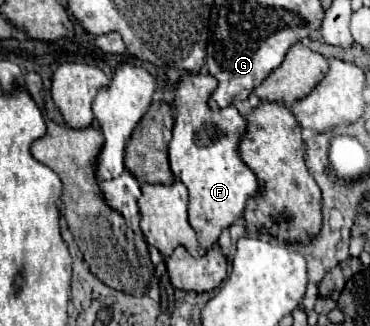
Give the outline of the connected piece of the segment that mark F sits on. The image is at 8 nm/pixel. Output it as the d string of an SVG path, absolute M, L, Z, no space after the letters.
M187 75L177 83L177 95L173 99L175 105L175 127L173 127L173 139L169 143L169 163L177 179L185 183L189 189L189 223L197 233L199 245L203 251L209 251L213 243L219 239L221 231L225 227L231 227L235 219L243 217L247 199L257 195L259 183L255 173L243 163L237 147L247 131L247 121L239 111L233 113L215 113L209 107L209 97L217 87L217 79L211 75Z

